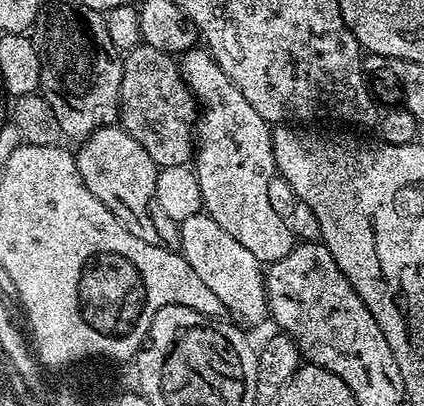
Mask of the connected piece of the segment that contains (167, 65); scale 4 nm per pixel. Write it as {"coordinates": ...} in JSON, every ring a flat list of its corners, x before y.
{"coordinates":[[143,43,124,53,118,124,142,143,146,155,160,169,188,165,193,160,197,120,198,102,188,90,173,54]]}

